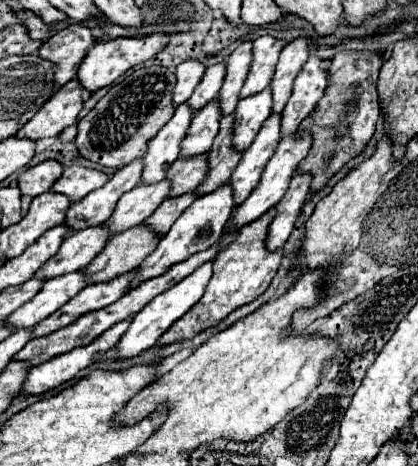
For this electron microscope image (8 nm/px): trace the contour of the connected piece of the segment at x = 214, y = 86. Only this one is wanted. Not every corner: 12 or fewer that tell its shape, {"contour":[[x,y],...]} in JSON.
{"contour":[[226,65],[208,67],[188,99],[192,111],[200,111],[216,99]]}

